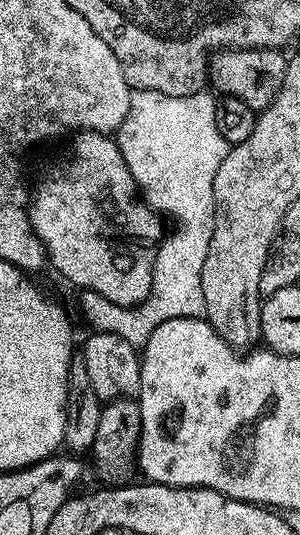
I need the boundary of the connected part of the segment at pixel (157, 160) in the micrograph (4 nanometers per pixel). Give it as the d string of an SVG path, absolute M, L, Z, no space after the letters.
M133 91L130 110L118 129L120 153L144 203L153 212L173 216L180 223L180 229L173 236L172 233L165 235L160 241L154 262L152 293L143 304L123 308L97 292L79 293L89 329L118 334L137 350L143 349L152 331L162 322L203 317L206 310L202 298L202 265L206 263L206 254L210 254L210 238L214 238L214 178L230 147L218 130L218 100L210 92L167 96Z

